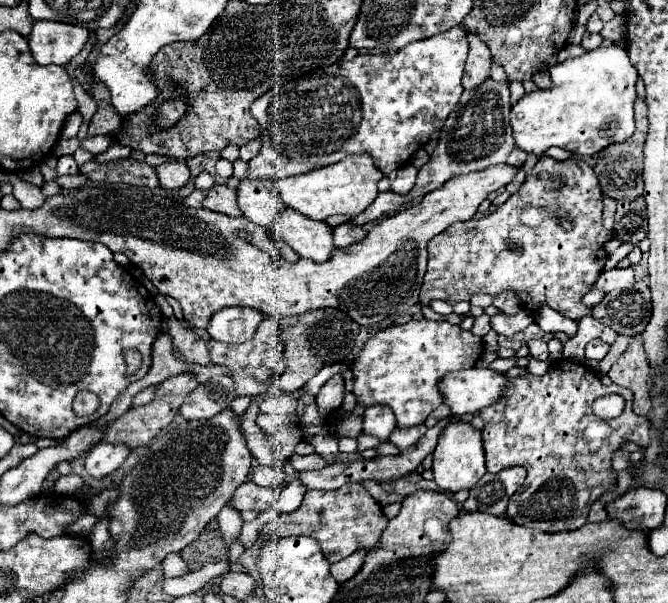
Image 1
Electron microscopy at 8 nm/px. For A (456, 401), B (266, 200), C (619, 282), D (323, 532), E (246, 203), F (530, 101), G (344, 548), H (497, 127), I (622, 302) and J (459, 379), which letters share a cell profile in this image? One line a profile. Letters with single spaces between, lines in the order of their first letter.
A J
B E
C
D G
F
H
I

